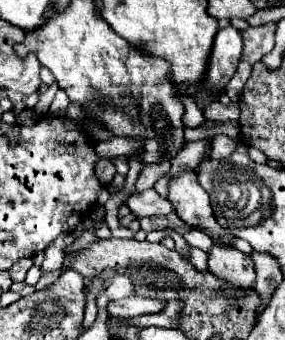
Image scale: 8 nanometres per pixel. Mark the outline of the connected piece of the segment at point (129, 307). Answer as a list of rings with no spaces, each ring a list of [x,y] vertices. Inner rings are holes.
[[[131,296],[123,300],[109,302],[107,310],[115,318],[133,318],[141,314],[155,314],[165,308],[165,300],[155,300],[155,298],[145,298],[145,296]]]

